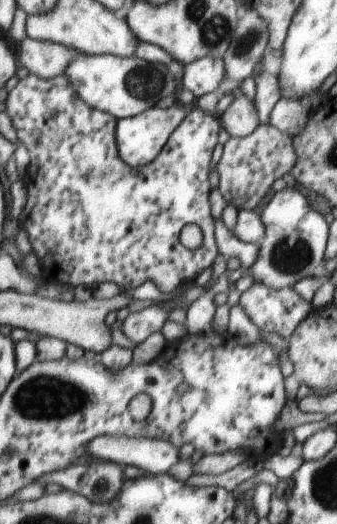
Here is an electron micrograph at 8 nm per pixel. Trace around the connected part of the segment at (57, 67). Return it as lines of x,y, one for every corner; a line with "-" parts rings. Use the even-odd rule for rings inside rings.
28,37
22,42
20,64
30,71
30,74
52,80
65,74
75,55
78,53
73,47

